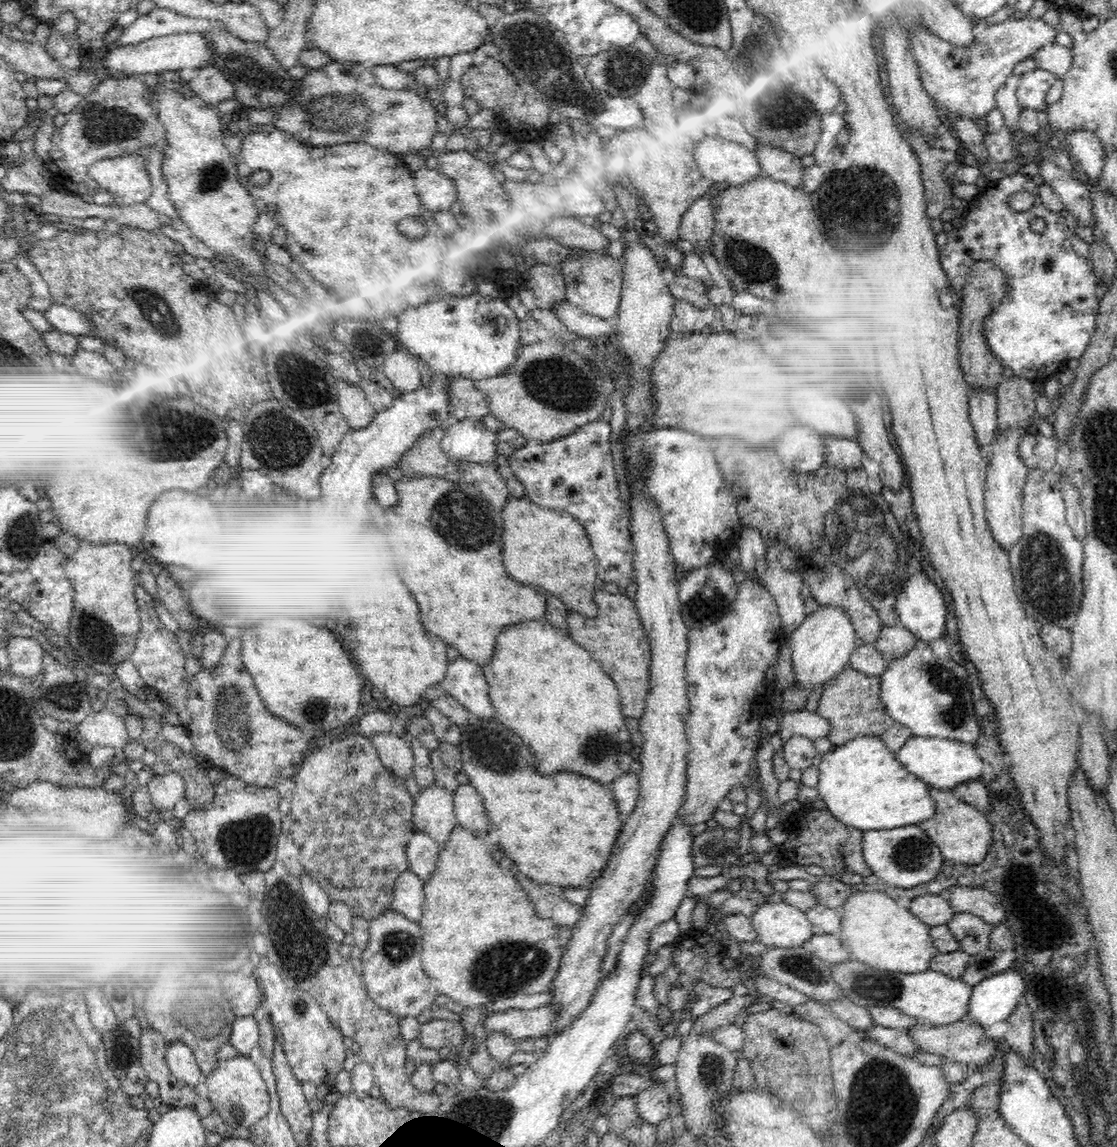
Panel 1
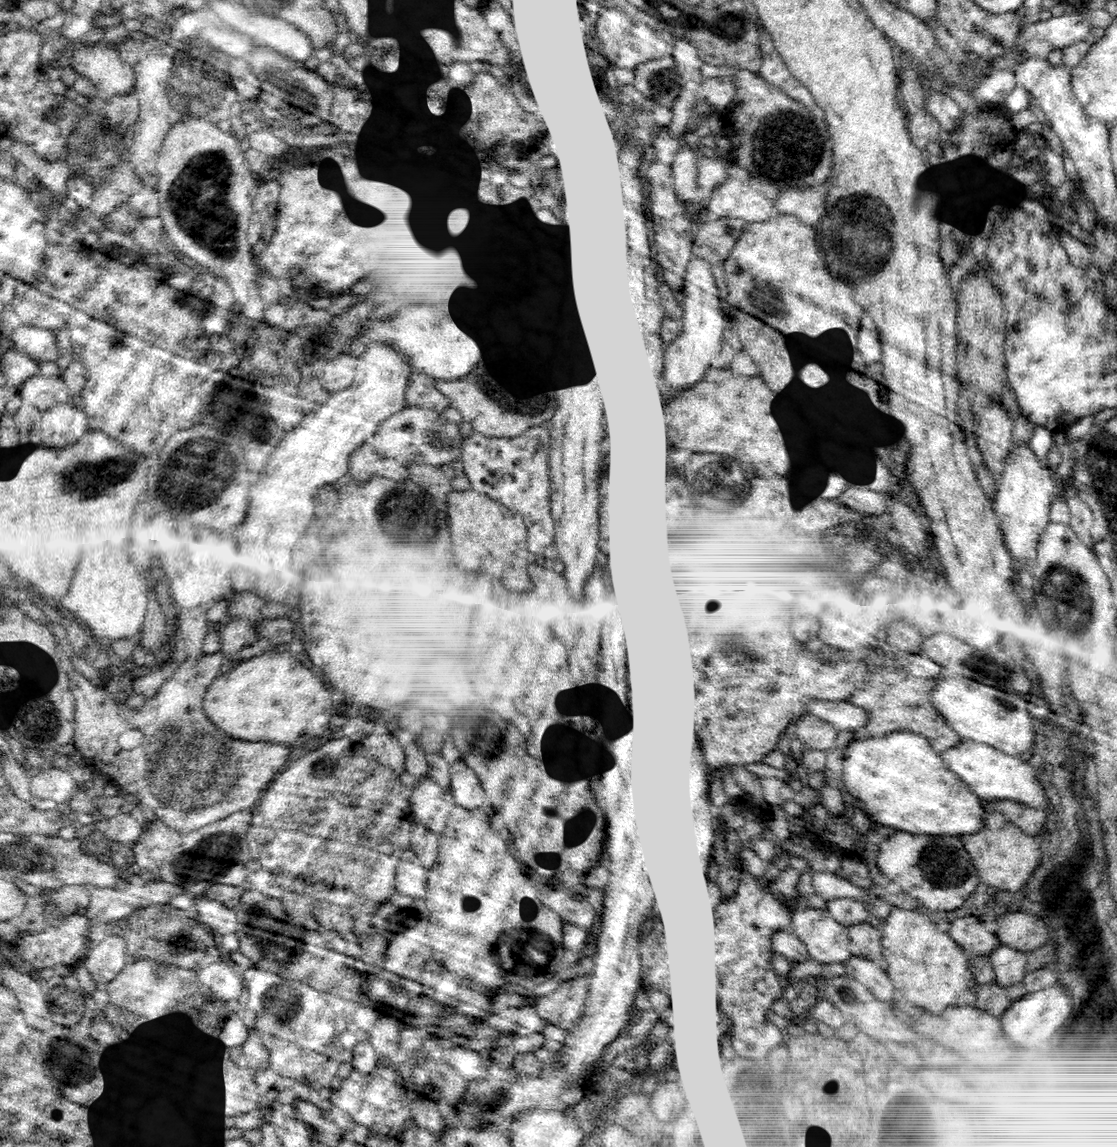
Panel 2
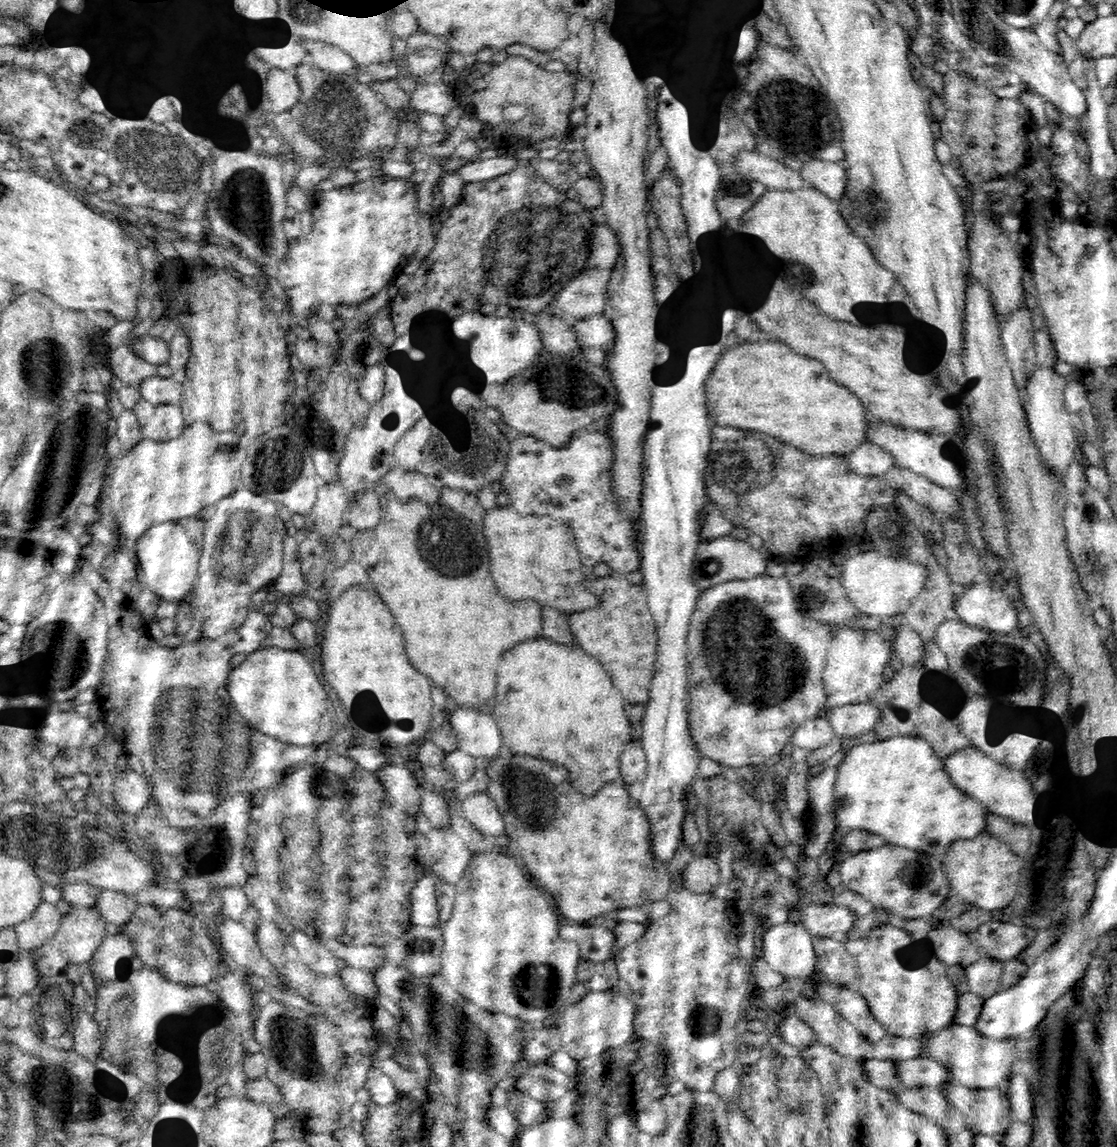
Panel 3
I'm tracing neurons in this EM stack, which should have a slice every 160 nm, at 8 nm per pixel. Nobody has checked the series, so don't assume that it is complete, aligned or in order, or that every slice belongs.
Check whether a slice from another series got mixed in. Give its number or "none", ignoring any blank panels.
none

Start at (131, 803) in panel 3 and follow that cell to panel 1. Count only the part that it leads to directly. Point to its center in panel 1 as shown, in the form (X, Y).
(165, 791)

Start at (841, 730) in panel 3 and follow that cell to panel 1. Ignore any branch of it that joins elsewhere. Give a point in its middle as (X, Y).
(813, 725)

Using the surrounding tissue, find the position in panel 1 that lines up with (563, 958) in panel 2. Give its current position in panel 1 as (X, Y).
(566, 976)

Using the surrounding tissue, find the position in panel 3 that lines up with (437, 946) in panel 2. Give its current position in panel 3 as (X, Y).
(442, 975)

